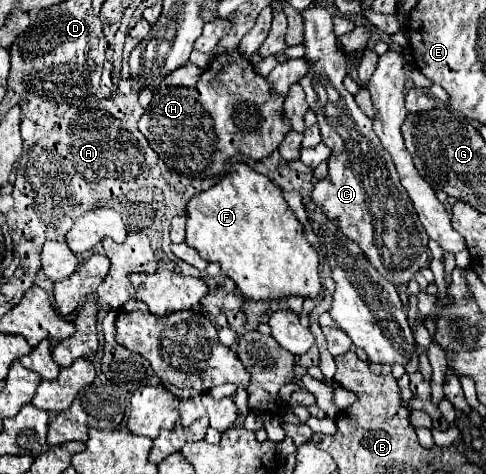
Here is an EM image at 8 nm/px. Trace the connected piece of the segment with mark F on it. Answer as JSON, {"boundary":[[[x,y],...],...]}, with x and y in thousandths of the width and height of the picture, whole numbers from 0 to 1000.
{"boundary":[[[488,342],[451,388],[397,414],[385,430],[385,447],[385,515],[405,523],[418,549],[455,557],[459,578],[484,595],[500,629],[525,637],[574,637],[595,624],[652,629],[660,620],[656,540],[623,502],[623,477],[586,426],[578,397],[570,397],[549,371],[516,359],[500,342]]]}

